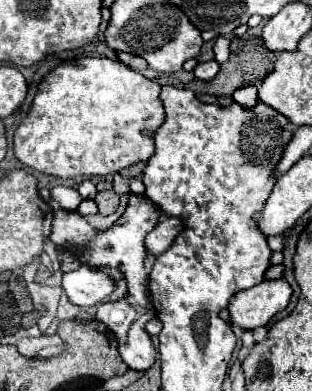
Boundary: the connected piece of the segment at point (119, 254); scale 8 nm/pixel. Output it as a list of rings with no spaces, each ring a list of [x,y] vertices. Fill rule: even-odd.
[[[130,194],[126,212],[106,232],[96,232],[92,226],[88,226],[88,222],[78,212],[68,212],[62,208],[54,212],[54,222],[52,222],[52,230],[76,230],[76,246],[80,246],[84,250],[82,258],[80,258],[84,264],[98,266],[98,268],[112,266],[112,268],[118,268],[124,272],[126,284],[128,284],[128,294],[118,302],[106,302],[106,304],[98,306],[96,320],[106,324],[116,334],[116,340],[120,346],[120,358],[128,364],[130,370],[136,370],[136,372],[146,372],[156,360],[156,350],[152,346],[150,336],[144,330],[146,322],[152,320],[156,316],[156,312],[154,312],[154,306],[150,304],[148,274],[146,274],[142,262],[146,256],[144,238],[158,224],[158,220],[160,220],[160,208],[152,200],[148,200],[146,196]]]

